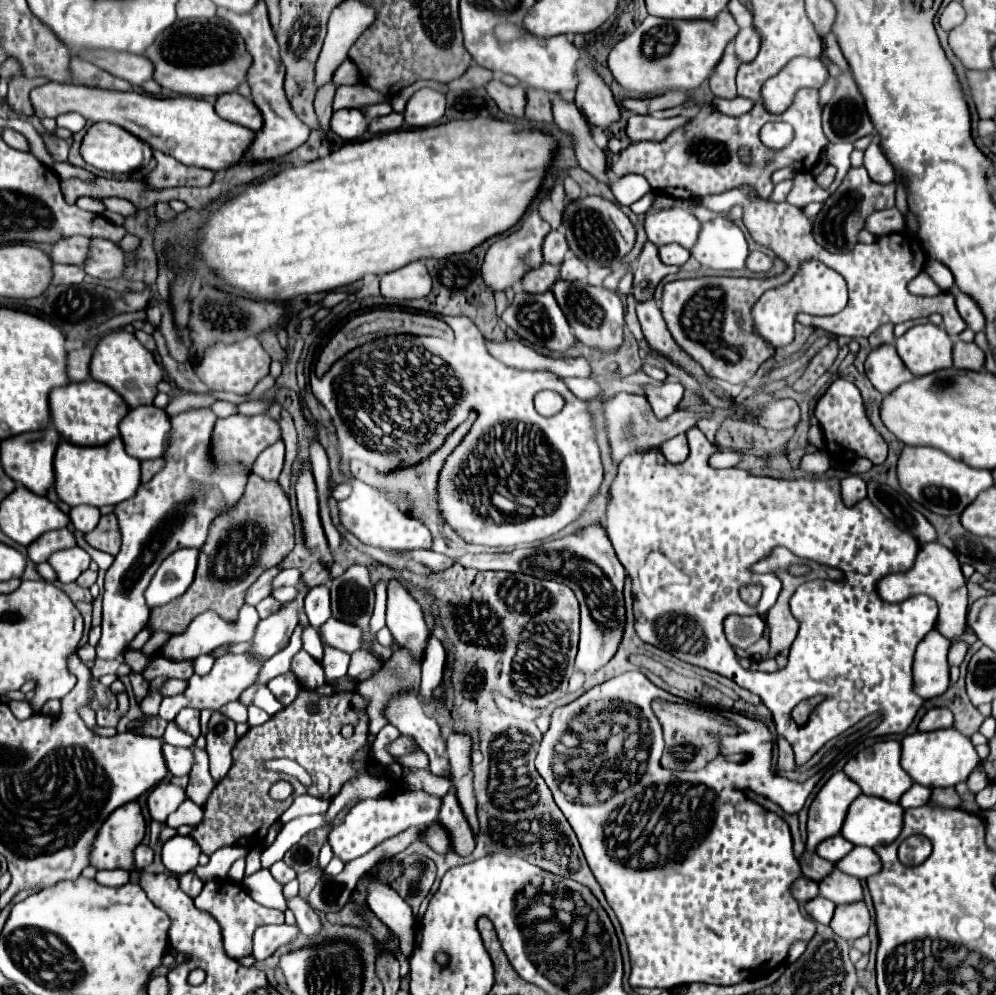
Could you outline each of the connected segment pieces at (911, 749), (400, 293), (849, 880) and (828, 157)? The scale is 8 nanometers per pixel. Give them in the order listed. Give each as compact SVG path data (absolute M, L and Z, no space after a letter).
M954 728L932 730L932 732L916 732L904 736L902 740L902 768L910 774L916 784L928 788L950 788L958 782L966 782L968 776L978 766L980 758L976 754L974 744L968 736L962 736Z
M424 260L410 262L394 272L380 276L380 292L386 298L406 300L428 296L432 288L432 278L424 266Z
M834 870L828 878L824 878L820 882L820 896L832 900L838 906L840 904L854 904L854 902L864 900L860 880L854 878L854 876L848 876L840 870Z
M842 142L842 144L828 144L826 150L824 150L824 154L822 154L822 158L828 164L836 166L836 170L838 170L834 182L828 188L831 194L836 191L844 176L846 176L848 168L850 168L850 154L852 154L852 150L854 150L854 146L850 142Z

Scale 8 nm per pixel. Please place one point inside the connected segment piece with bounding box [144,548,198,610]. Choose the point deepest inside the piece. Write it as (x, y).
(176, 573)

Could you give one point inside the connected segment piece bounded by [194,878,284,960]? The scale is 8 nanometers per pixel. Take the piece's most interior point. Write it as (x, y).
(238, 915)

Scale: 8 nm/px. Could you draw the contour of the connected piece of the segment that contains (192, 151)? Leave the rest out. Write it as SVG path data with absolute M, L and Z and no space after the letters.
M48 82L30 92L30 102L38 118L56 118L66 112L78 112L90 124L118 124L130 134L142 138L150 148L160 150L164 154L172 154L178 162L186 166L202 166L208 170L224 170L226 164L240 162L244 150L254 138L254 132L250 132L248 128L220 118L214 106L204 98L156 98L136 90L116 92L78 84Z

